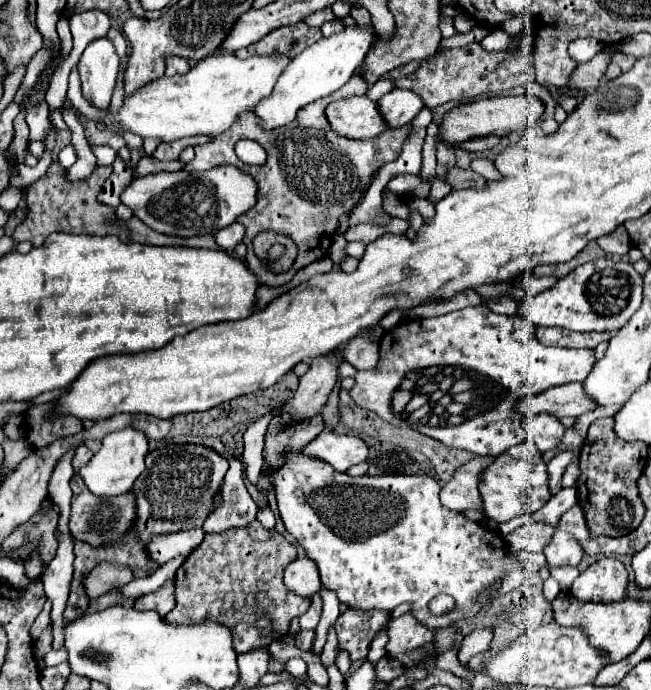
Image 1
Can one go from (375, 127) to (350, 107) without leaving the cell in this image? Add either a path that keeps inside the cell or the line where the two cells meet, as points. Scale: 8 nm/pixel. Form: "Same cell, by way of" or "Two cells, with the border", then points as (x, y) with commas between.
Same cell, by way of (371, 128), (367, 113)

